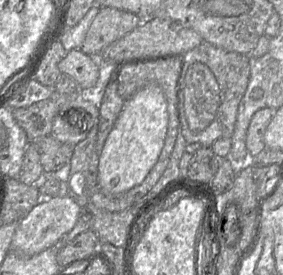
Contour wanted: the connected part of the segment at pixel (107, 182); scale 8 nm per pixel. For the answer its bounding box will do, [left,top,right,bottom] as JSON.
[98,84,169,196]

